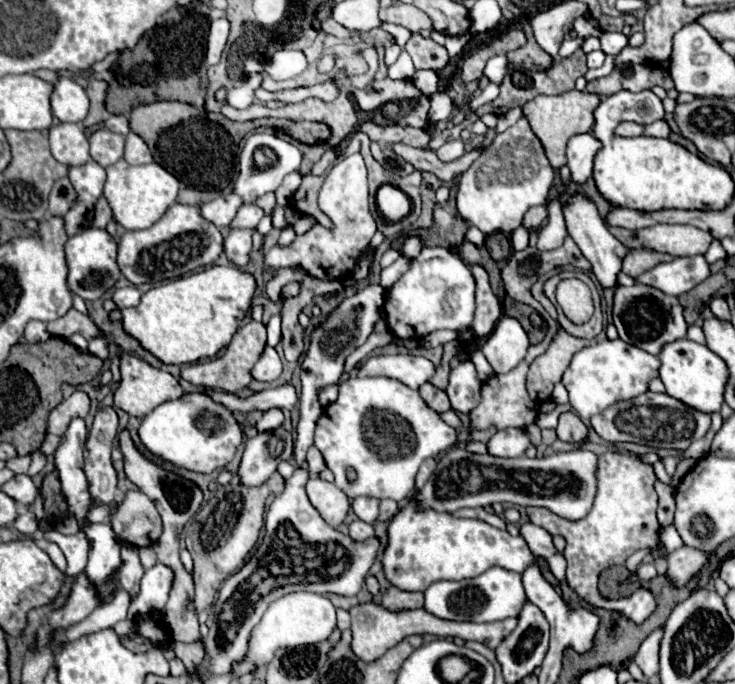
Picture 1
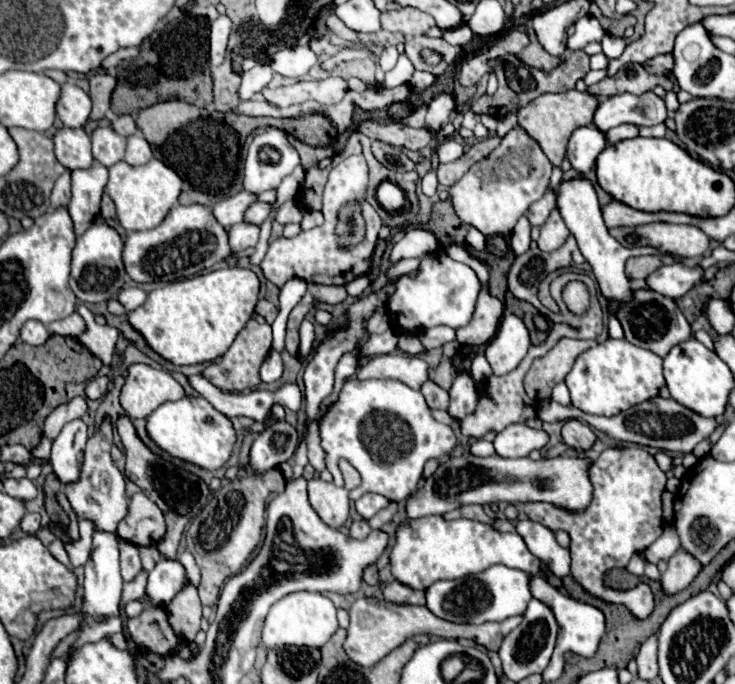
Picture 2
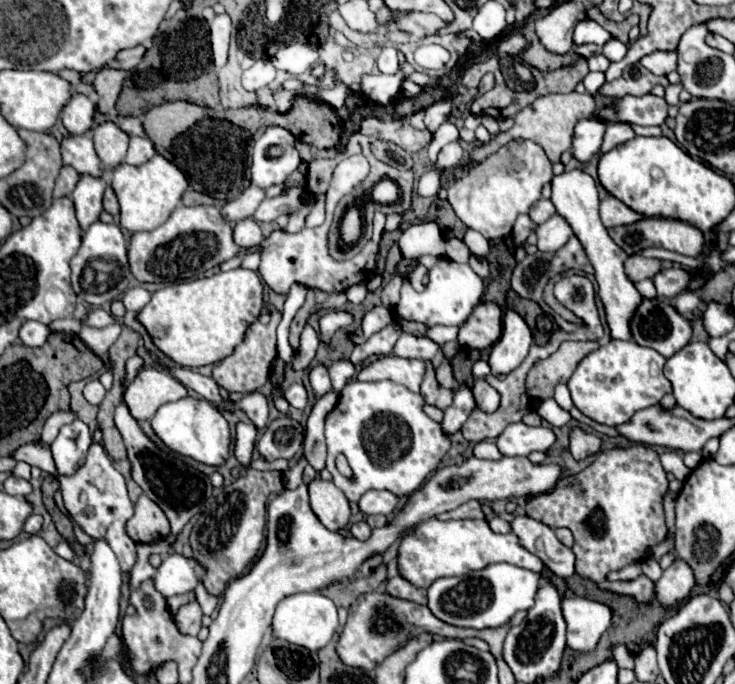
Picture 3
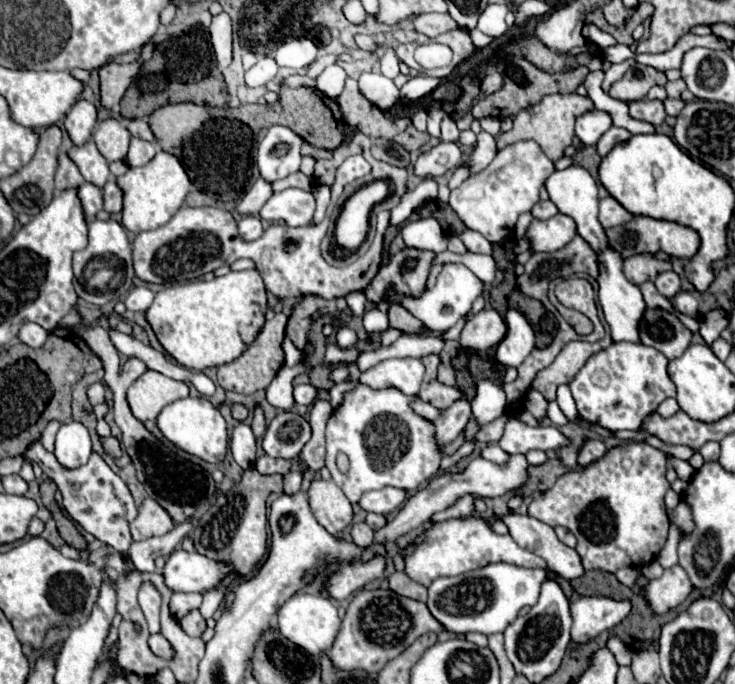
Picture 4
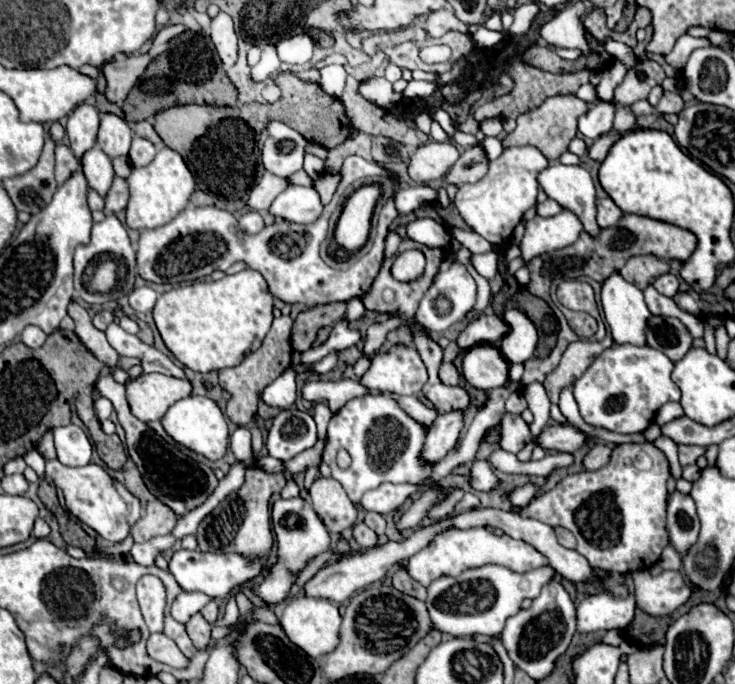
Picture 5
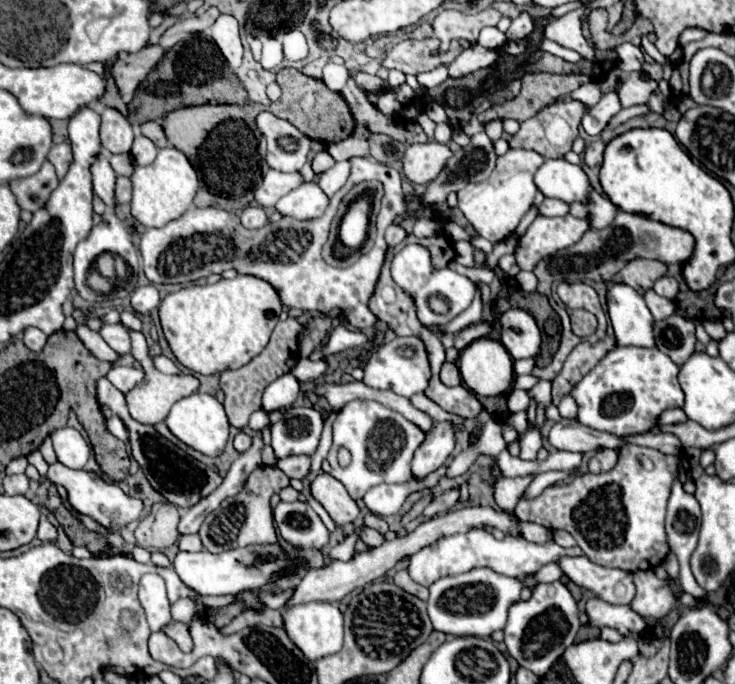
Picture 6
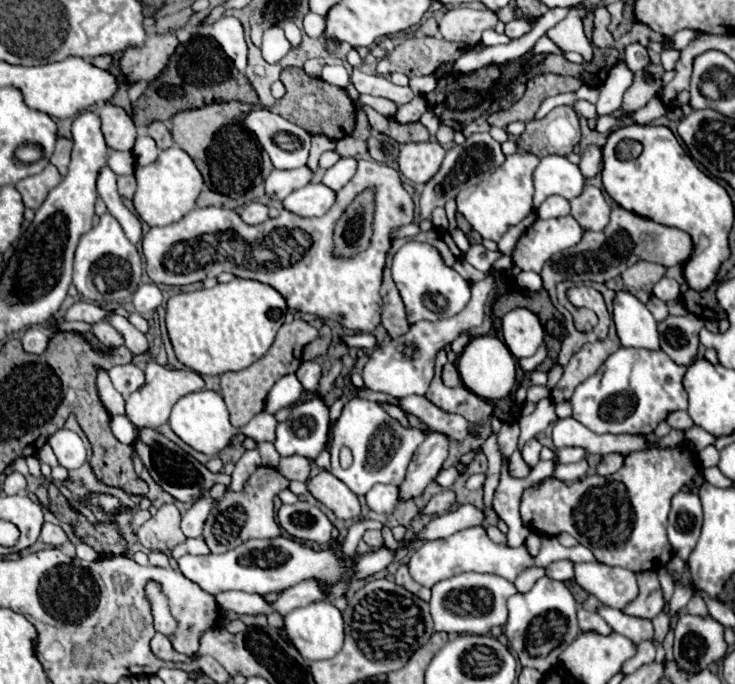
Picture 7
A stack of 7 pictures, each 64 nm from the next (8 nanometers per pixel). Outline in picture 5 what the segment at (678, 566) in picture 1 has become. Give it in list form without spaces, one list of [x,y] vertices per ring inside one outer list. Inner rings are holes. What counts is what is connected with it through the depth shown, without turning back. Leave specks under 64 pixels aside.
[[[636,570],[632,574],[634,580],[634,598],[636,598],[636,606],[644,612],[648,612],[650,616],[666,616],[672,614],[676,608],[680,608],[682,604],[688,602],[690,598],[690,590],[684,586],[682,574],[680,572],[662,572],[660,576],[652,576],[648,570]]]

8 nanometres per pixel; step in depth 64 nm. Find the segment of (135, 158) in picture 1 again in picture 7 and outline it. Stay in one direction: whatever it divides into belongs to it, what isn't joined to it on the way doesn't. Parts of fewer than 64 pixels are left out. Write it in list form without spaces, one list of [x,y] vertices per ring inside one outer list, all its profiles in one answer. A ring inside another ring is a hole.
[[[140,134],[138,138],[136,138],[136,144],[134,144],[134,156],[136,156],[136,164],[138,166],[146,166],[146,164],[152,164],[154,160],[156,160],[156,156],[160,154],[160,150],[158,150],[158,146],[156,146],[156,142],[152,140],[152,136],[148,136],[148,134]]]

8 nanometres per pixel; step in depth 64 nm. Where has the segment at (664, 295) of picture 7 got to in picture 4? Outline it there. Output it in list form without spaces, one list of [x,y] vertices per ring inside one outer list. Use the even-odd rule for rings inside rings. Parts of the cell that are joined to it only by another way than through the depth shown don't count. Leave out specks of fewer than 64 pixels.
[[[662,272],[658,278],[656,278],[656,288],[658,288],[658,292],[662,294],[662,296],[666,296],[666,298],[672,298],[678,290],[680,290],[680,278],[678,278],[678,274],[676,272]]]

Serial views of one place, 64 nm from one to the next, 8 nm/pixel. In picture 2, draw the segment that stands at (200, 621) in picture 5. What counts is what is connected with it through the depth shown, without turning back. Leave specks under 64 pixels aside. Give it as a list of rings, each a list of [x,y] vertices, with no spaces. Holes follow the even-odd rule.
[[[188,584],[182,592],[178,592],[174,596],[174,600],[166,606],[170,624],[174,628],[174,632],[184,638],[190,640],[194,638],[194,634],[200,630],[200,618],[202,618],[202,604],[198,598],[198,592],[192,584]],[[188,628],[196,628],[196,632],[188,634]]]

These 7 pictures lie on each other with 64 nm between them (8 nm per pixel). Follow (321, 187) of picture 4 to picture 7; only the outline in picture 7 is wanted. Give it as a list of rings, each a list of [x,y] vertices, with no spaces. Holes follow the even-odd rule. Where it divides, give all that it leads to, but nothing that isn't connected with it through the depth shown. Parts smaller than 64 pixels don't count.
[[[340,158],[332,168],[326,170],[322,182],[324,182],[326,186],[330,186],[332,190],[338,192],[338,190],[346,186],[346,184],[352,180],[352,176],[356,174],[356,164],[358,164],[356,158]]]

